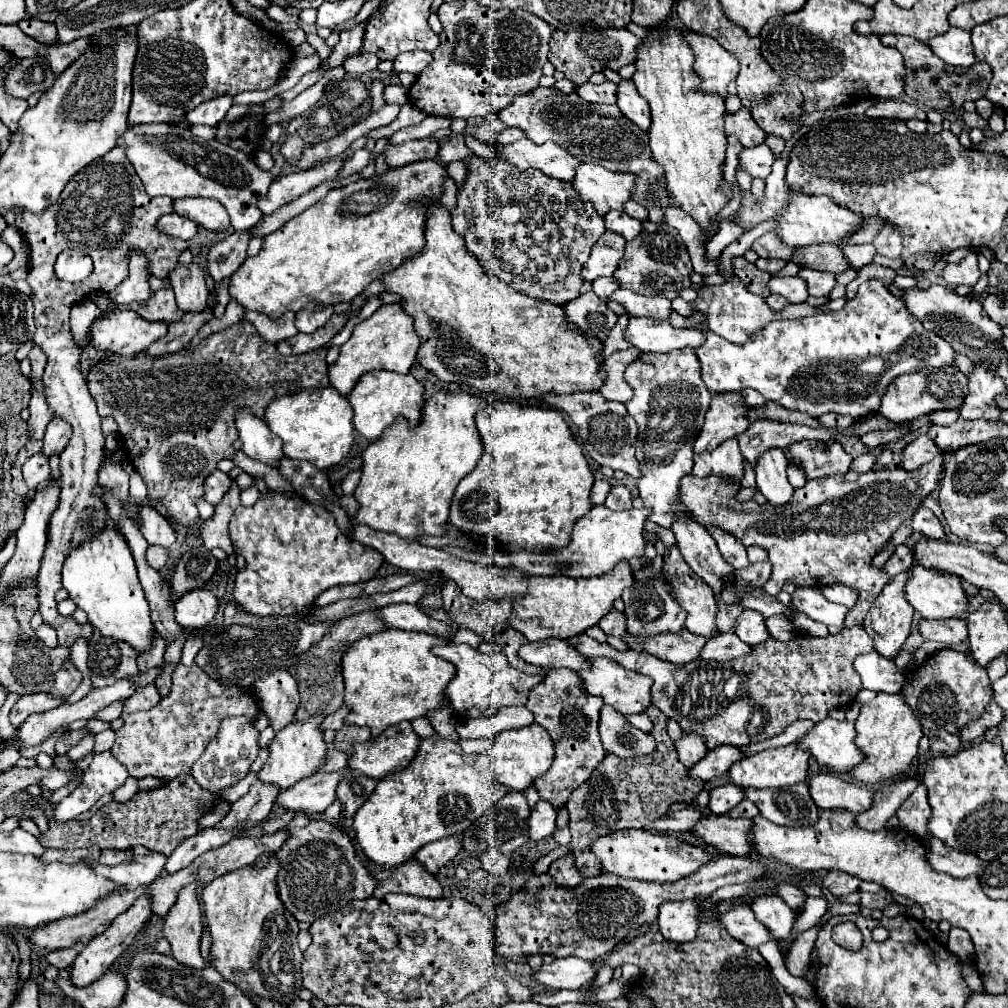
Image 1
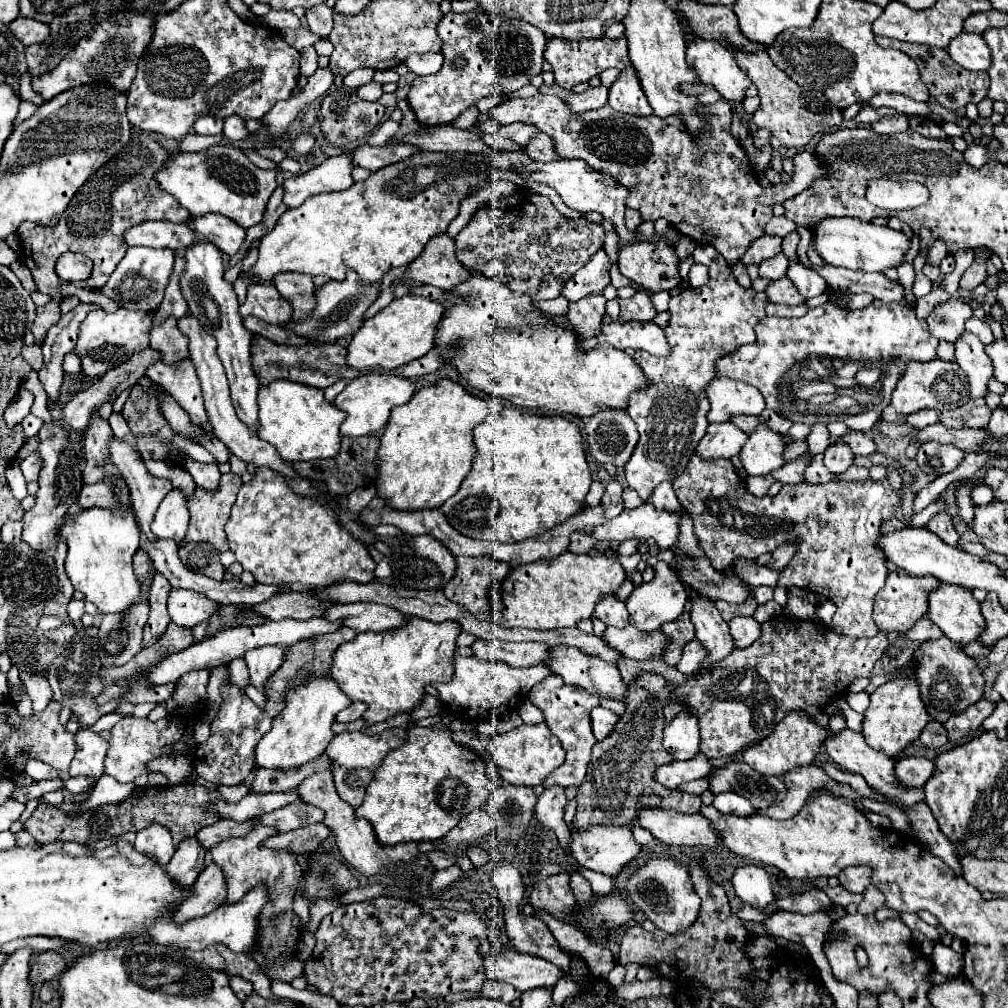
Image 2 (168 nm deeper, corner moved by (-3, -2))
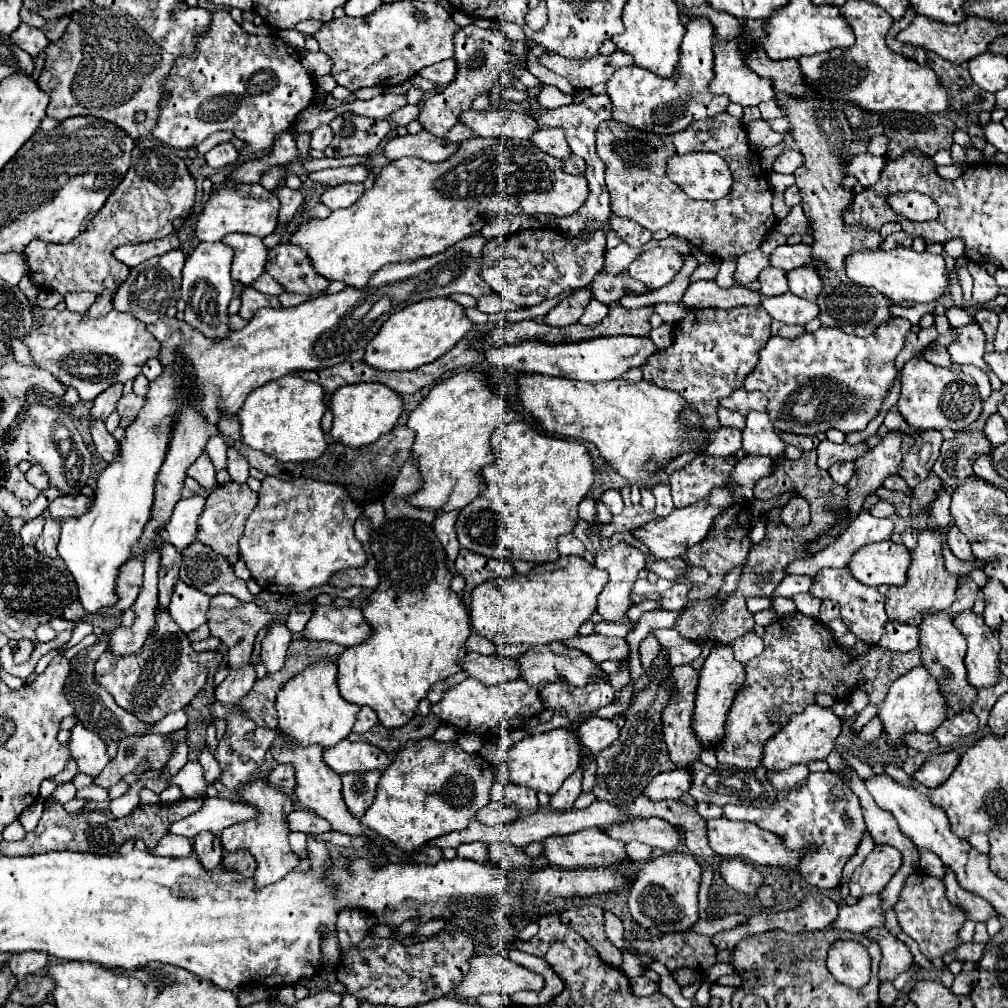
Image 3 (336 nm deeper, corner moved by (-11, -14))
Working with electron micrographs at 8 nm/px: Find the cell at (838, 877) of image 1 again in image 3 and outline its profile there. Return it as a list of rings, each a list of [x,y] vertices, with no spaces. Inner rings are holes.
[[[875,846],[865,862],[853,872],[849,880],[849,892],[857,900],[869,894],[881,894],[887,882],[901,866],[901,852],[893,846]]]

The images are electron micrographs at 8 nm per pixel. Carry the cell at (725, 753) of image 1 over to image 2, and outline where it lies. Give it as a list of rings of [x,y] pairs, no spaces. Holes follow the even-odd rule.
[[[697,754],[691,760],[673,760],[665,766],[657,766],[655,782],[667,788],[677,788],[683,782],[705,778],[711,770],[713,766],[709,764],[709,760],[703,754]]]

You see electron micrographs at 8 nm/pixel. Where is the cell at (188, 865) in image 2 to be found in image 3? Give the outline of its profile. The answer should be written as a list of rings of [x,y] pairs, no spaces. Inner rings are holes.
[[[203,832],[193,840],[193,854],[197,854],[197,860],[203,864],[205,870],[217,868],[223,858],[223,848],[221,840],[215,834]]]

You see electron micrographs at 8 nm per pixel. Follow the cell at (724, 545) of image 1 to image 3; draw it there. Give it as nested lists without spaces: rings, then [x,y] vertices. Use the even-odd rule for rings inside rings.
[[[785,576],[785,580],[781,580],[781,584],[777,584],[773,596],[791,598],[795,594],[809,592],[809,588],[811,588],[811,576]]]

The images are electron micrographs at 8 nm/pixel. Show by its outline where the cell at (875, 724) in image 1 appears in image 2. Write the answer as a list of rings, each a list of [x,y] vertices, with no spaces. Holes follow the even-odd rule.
[[[893,674],[887,680],[887,684],[881,684],[871,694],[871,706],[865,710],[863,734],[871,748],[881,750],[887,756],[899,756],[913,740],[919,738],[919,734],[927,722],[929,722],[929,716],[927,716],[923,700],[921,700],[919,684],[917,684],[915,676]]]

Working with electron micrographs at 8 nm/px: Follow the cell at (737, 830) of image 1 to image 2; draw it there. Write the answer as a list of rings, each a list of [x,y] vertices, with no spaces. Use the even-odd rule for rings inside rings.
[[[649,808],[633,820],[631,828],[635,826],[649,830],[659,842],[671,846],[721,846],[721,840],[717,840],[717,836],[713,836],[713,828],[709,828],[709,820],[701,814],[677,814],[673,810]]]

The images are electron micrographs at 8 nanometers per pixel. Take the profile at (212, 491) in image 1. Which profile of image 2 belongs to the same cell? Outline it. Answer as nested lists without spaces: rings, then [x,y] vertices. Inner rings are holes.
[[[185,458],[183,468],[193,476],[197,486],[209,488],[209,490],[217,488],[217,482],[221,476],[221,472],[217,470],[217,464],[203,464],[203,462],[197,462],[193,458]]]

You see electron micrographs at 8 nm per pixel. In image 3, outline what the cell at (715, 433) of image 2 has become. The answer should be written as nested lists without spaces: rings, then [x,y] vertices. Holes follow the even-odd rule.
[[[719,428],[711,440],[707,454],[711,456],[735,456],[735,452],[741,450],[741,432],[735,428]]]

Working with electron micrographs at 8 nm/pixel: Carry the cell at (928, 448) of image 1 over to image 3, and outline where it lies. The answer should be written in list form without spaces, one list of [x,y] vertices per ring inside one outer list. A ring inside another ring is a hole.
[[[955,432],[953,436],[947,436],[941,446],[941,456],[933,466],[933,472],[939,476],[939,480],[949,486],[957,488],[961,486],[971,474],[973,474],[973,462],[979,454],[991,452],[991,444],[985,438],[983,432],[967,434],[967,432]]]

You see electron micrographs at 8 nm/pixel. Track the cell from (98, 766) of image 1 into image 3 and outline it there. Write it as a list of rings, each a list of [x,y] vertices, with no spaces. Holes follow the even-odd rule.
[[[77,722],[71,730],[71,740],[67,746],[71,750],[73,760],[79,766],[79,772],[83,774],[97,776],[109,762],[109,754],[103,740],[95,732],[85,730],[81,722]]]

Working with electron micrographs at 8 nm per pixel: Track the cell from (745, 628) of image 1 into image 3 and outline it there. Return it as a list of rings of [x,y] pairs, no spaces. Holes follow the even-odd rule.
[[[747,632],[745,636],[737,638],[731,646],[733,646],[735,660],[739,660],[741,664],[753,660],[755,656],[759,656],[763,652],[763,640],[755,632]]]

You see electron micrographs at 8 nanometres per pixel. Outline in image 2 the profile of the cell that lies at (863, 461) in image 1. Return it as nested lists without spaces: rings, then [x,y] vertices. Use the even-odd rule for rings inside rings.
[[[851,466],[847,472],[841,474],[841,480],[869,480],[869,470]]]

